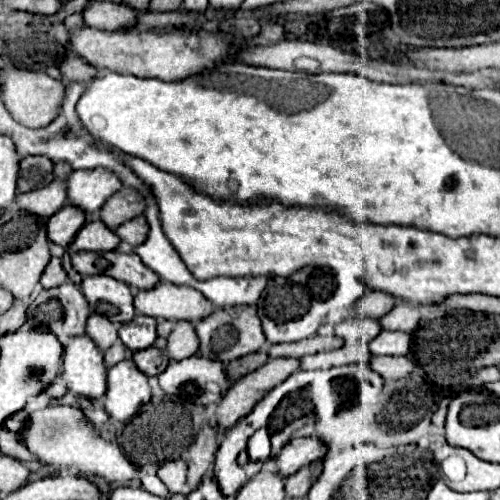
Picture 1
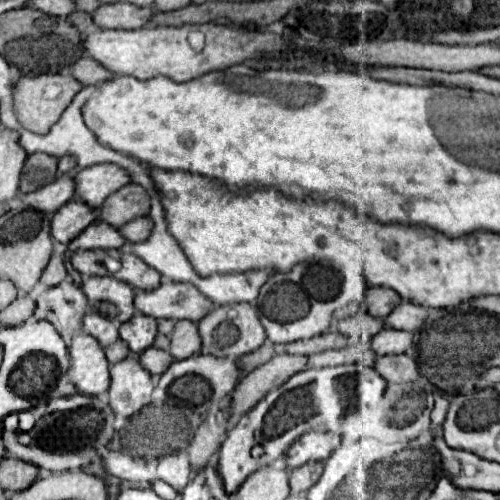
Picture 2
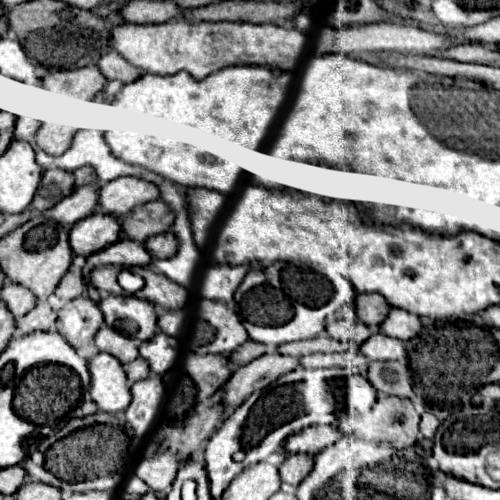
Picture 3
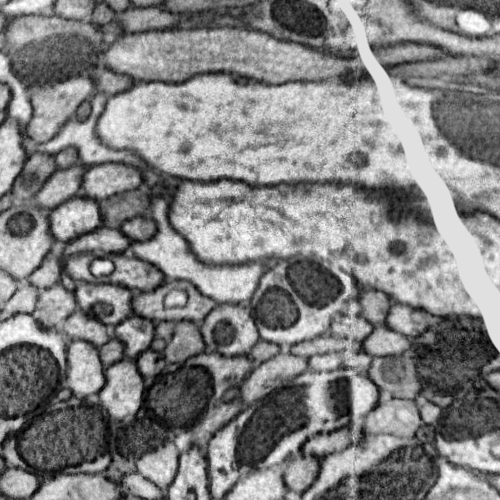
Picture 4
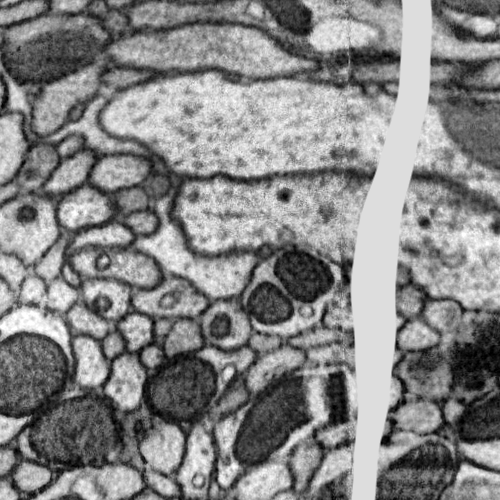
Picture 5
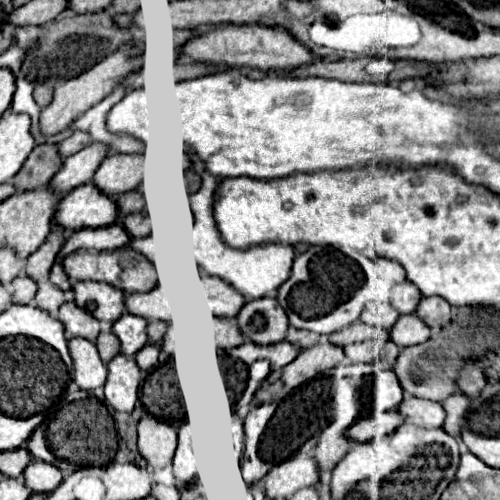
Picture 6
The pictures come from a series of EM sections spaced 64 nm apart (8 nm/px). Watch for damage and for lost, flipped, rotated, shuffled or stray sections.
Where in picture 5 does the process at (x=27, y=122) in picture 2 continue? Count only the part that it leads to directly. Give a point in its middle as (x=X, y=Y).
(x=50, y=109)

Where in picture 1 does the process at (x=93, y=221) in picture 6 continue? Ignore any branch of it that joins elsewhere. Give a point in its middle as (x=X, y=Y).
(x=62, y=228)

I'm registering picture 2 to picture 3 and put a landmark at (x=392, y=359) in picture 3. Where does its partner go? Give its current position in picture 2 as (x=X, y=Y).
(x=403, y=350)

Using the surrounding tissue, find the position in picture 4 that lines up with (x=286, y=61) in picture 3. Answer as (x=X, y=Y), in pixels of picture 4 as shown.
(x=255, y=64)

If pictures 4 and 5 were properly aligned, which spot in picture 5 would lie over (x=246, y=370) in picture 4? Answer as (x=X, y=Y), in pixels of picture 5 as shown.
(x=242, y=364)

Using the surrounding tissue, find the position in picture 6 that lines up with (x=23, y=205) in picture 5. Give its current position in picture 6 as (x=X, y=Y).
(x=15, y=207)

